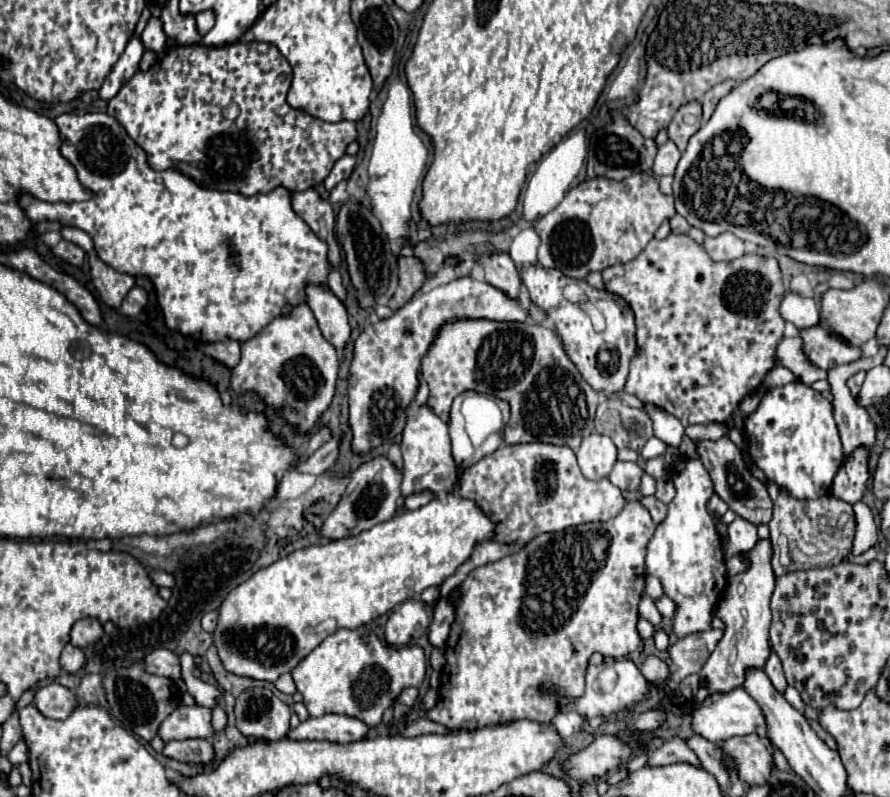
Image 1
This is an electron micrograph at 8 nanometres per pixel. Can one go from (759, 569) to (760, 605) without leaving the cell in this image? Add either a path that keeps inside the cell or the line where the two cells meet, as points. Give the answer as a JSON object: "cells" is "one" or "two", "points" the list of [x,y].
{"cells":"one","points":[[754,589]]}

